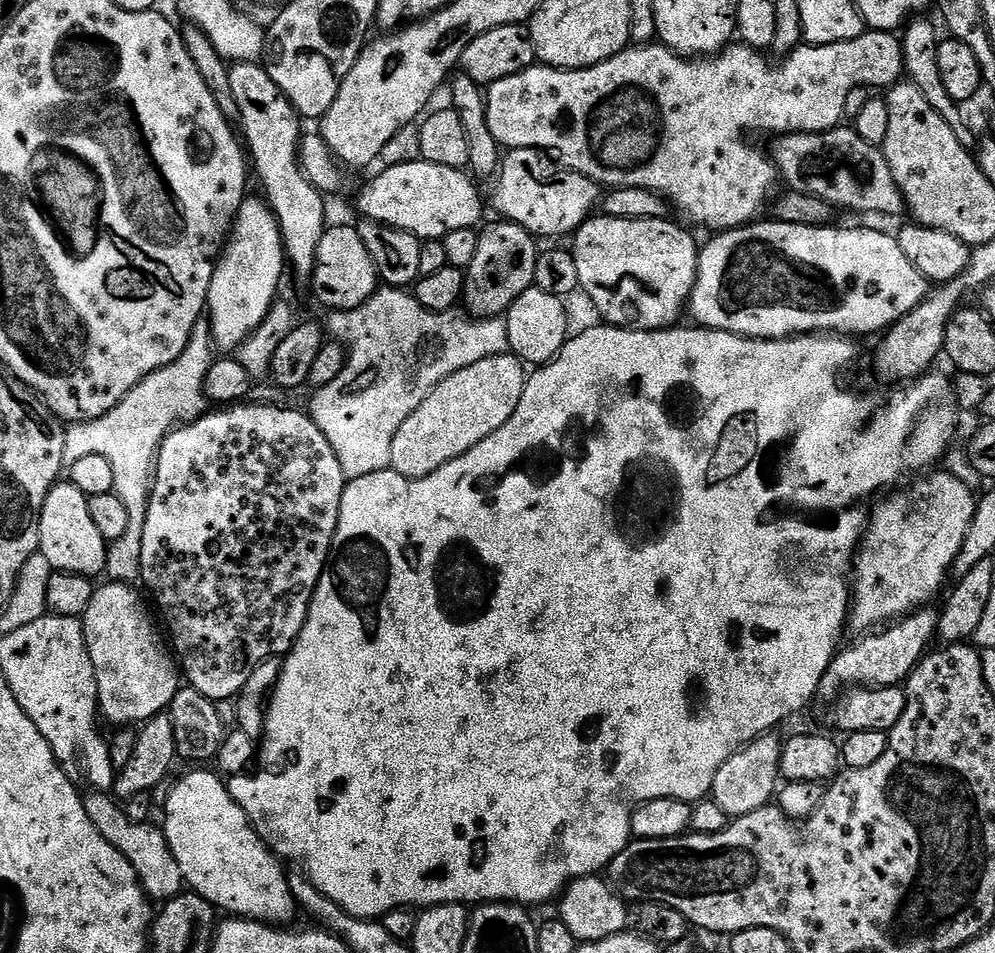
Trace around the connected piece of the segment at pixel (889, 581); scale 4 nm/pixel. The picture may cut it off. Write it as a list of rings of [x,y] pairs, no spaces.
[[[940,470],[929,471],[913,479],[913,484],[897,487],[888,494],[893,496],[871,509],[850,584],[850,624],[857,628],[857,633],[863,634],[931,605],[932,599],[940,591],[943,593],[949,583],[948,571],[955,569],[970,522],[974,522],[978,496],[951,472],[936,471]]]

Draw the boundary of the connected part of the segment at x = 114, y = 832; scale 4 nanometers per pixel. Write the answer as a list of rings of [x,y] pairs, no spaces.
[[[89,789],[83,795],[83,806],[90,822],[98,830],[102,838],[114,845],[120,853],[134,866],[136,876],[140,884],[151,899],[167,902],[176,895],[179,895],[184,888],[184,875],[177,859],[166,842],[163,829],[153,823],[131,823],[125,814],[123,807],[116,804],[117,799],[107,792],[100,792],[96,789]]]

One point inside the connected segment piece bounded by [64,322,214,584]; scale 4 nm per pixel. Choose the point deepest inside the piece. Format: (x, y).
(129, 437)

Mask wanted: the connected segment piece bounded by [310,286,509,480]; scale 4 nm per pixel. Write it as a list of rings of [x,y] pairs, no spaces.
[[[381,287],[362,306],[336,310],[329,316],[332,317],[326,321],[327,331],[346,346],[346,359],[344,369],[330,386],[315,389],[310,415],[318,430],[326,434],[330,446],[334,446],[345,477],[353,480],[391,469],[392,443],[398,426],[426,402],[434,386],[450,378],[450,374],[482,362],[482,358],[502,356],[509,351],[507,319],[477,318],[460,310],[431,312],[416,301],[415,295],[398,288]]]

